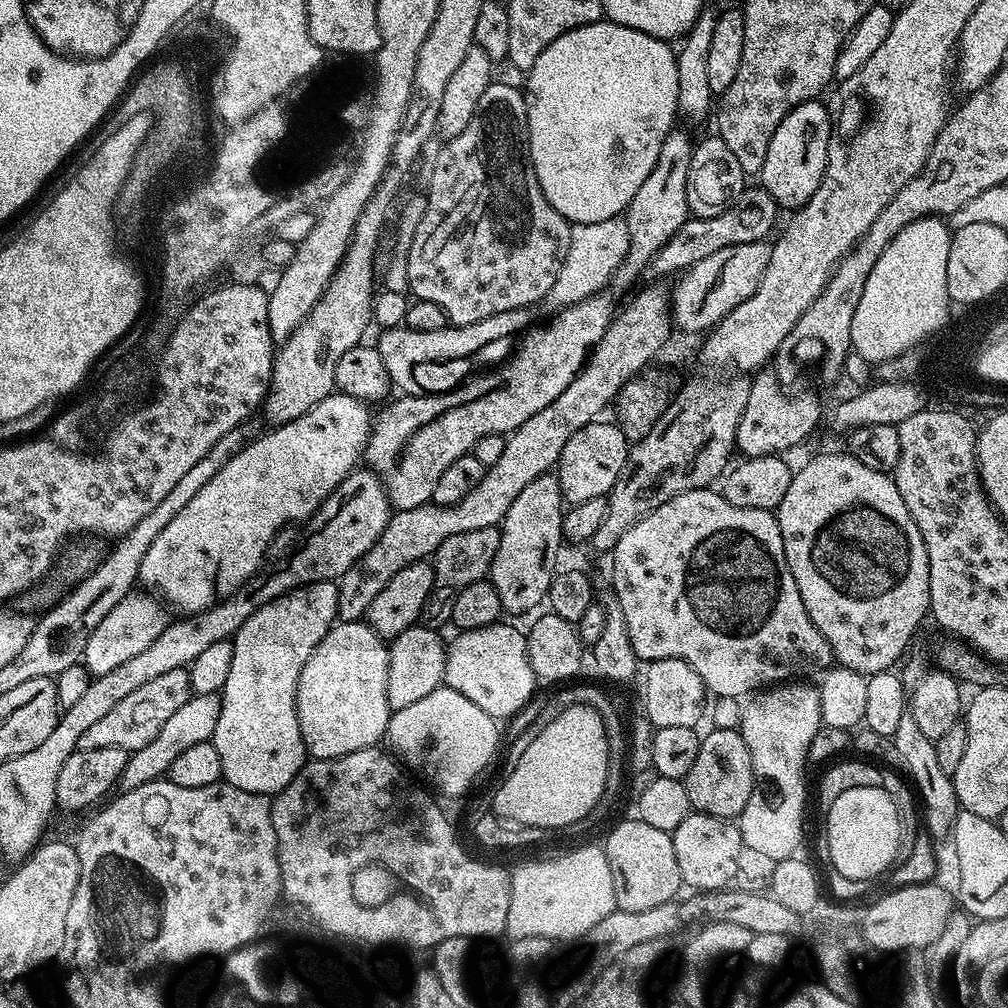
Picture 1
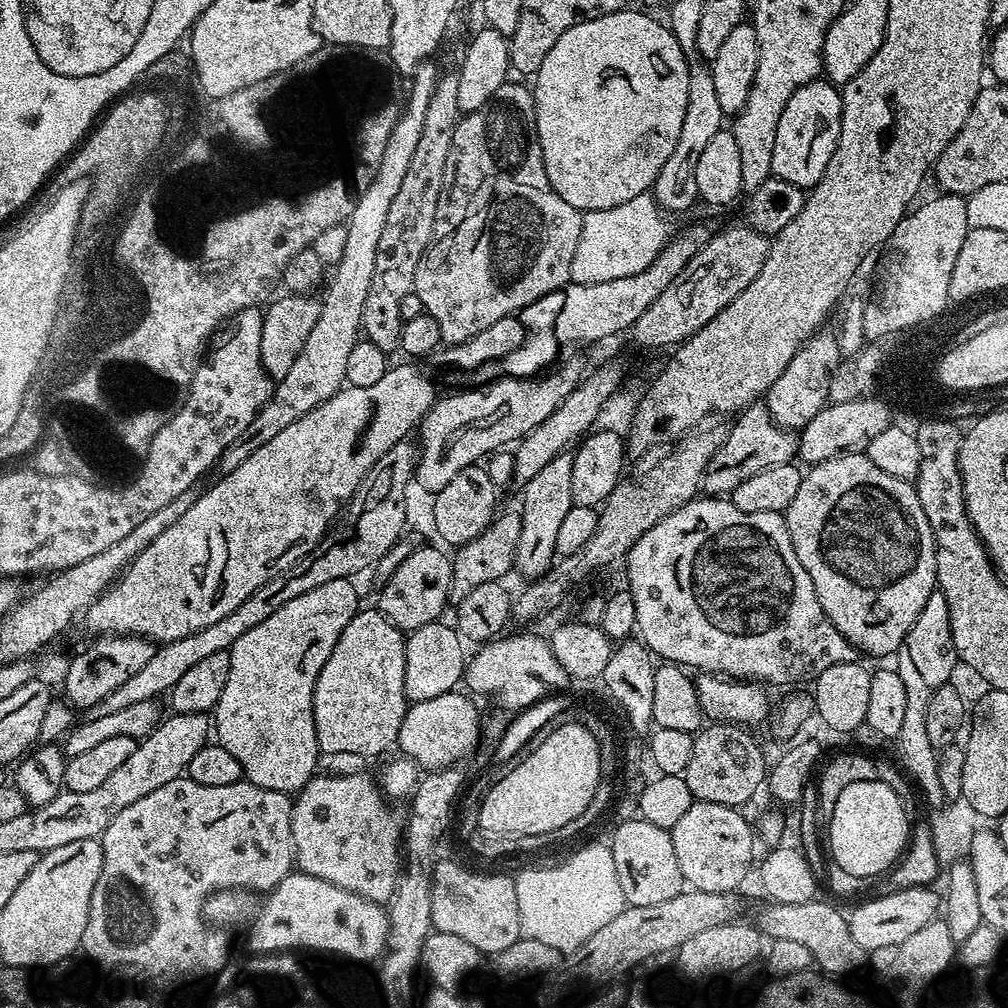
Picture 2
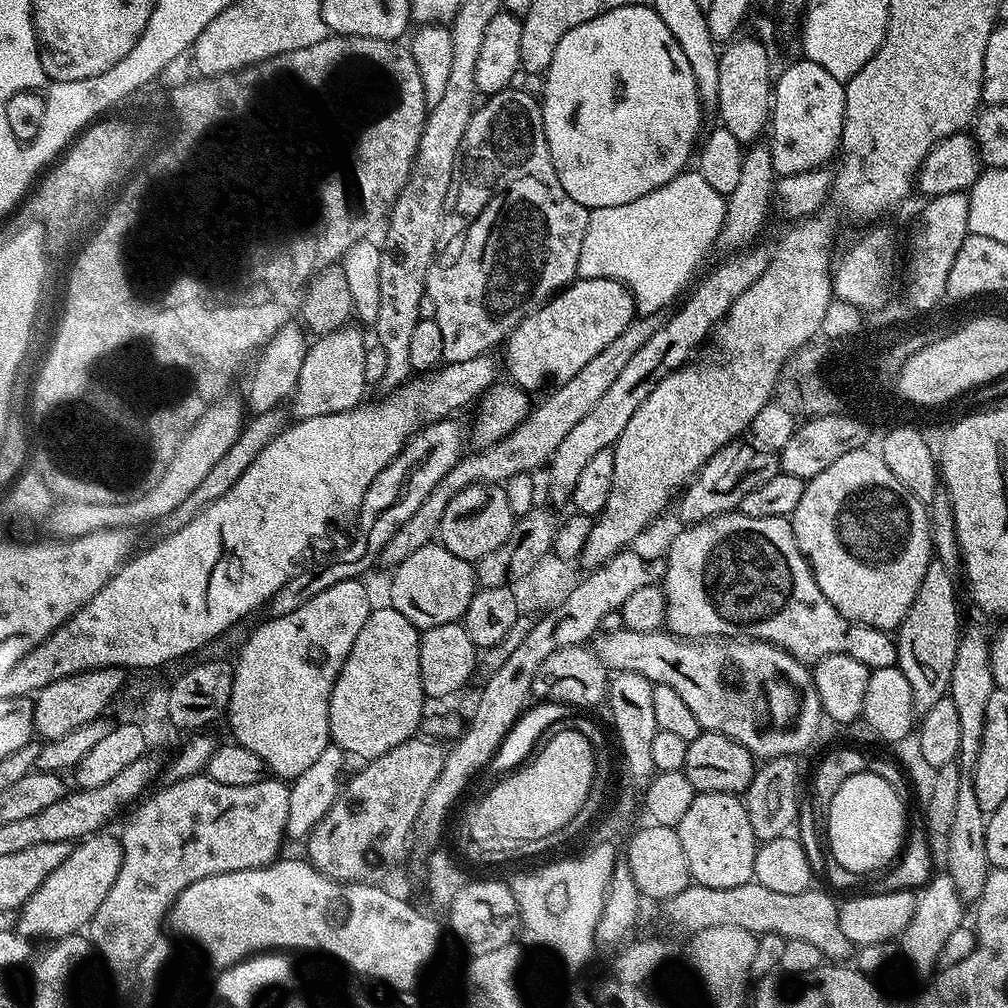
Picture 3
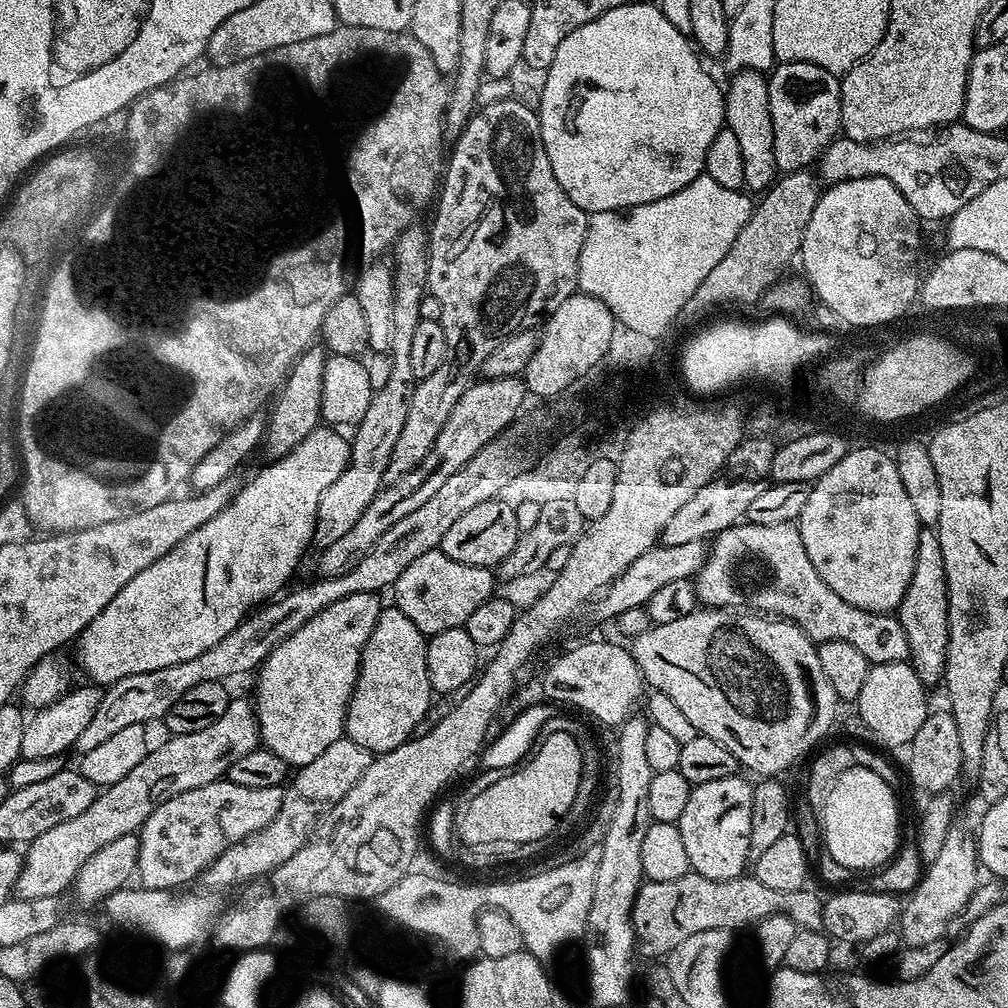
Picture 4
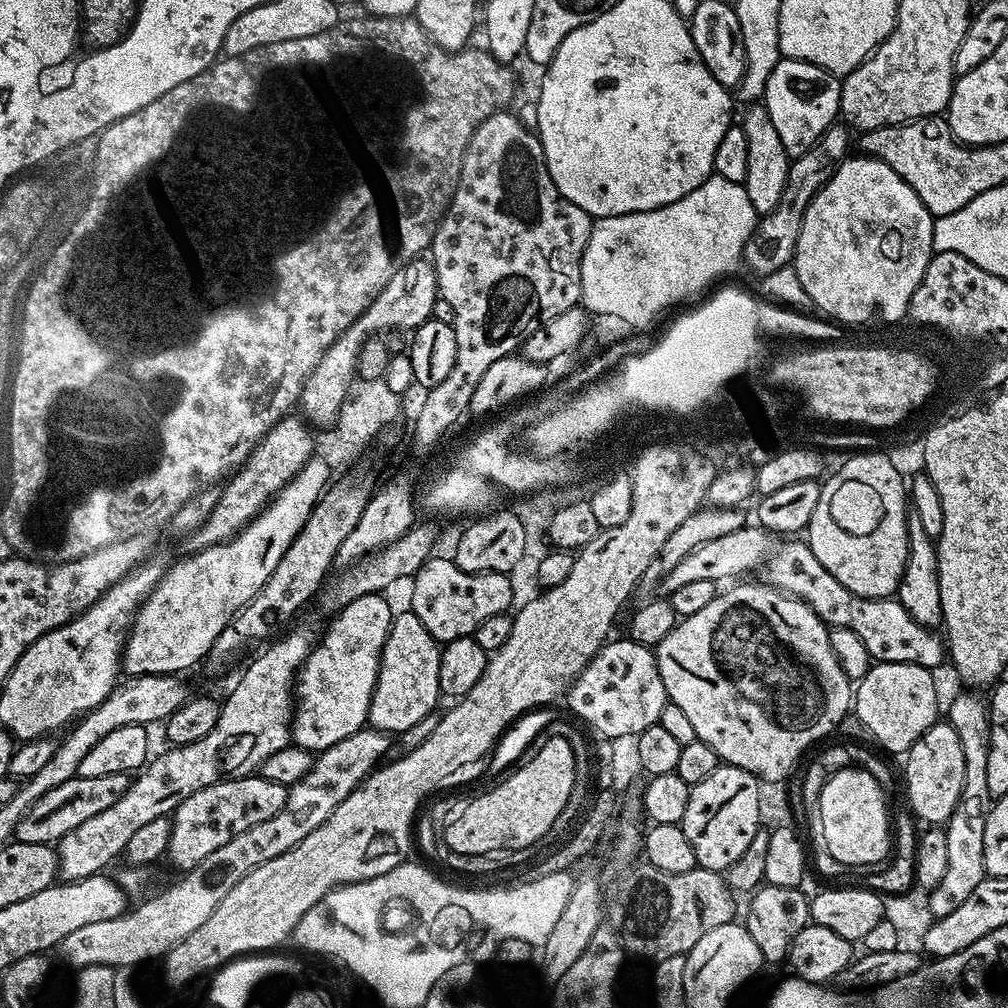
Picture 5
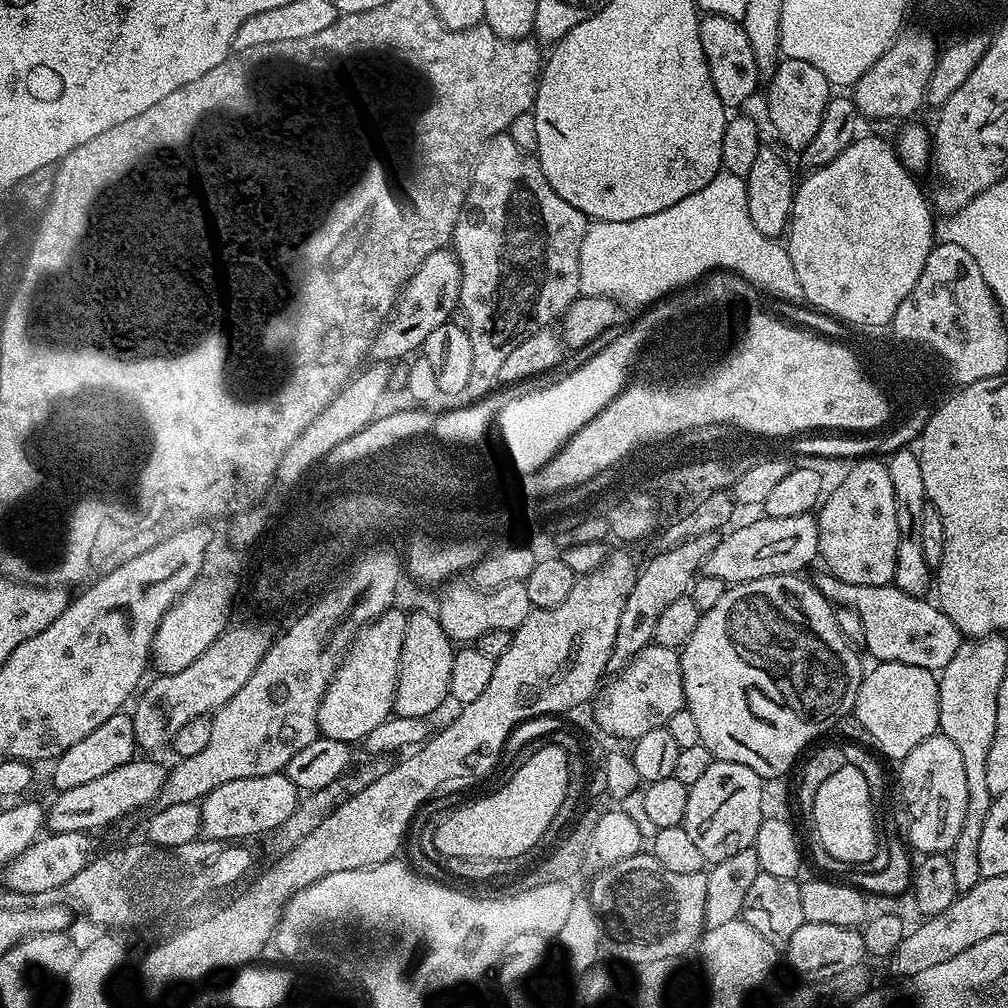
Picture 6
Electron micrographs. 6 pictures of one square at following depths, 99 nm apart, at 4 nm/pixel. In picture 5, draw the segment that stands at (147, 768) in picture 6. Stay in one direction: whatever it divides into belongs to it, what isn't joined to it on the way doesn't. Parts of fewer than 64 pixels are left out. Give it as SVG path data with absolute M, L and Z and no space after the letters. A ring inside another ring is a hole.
M129 773L105 774L98 778L82 778L76 775L73 780L62 782L62 786L54 786L54 790L46 790L16 826L15 839L21 844L55 845L70 830L78 830L82 822L94 818L94 814L102 814L102 810L114 806L122 794L126 794L130 783Z

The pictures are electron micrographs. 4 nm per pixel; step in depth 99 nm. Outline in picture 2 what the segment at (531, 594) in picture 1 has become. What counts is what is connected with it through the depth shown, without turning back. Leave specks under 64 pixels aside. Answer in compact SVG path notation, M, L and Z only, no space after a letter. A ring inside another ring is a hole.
M566 451L550 466L545 466L534 474L523 485L524 488L524 512L519 513L520 518L520 538L518 540L518 550L516 551L515 567L520 568L524 576L537 576L543 578L548 575L548 571L553 567L557 559L556 543L558 542L558 530L562 527L562 522L566 518L566 513L572 509L572 483L574 482L574 462L573 453Z

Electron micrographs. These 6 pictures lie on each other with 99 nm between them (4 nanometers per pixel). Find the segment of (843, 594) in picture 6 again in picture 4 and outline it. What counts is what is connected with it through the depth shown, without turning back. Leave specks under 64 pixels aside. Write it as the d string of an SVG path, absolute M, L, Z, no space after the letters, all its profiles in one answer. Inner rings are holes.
M741 522L722 530L711 541L707 557L694 577L694 591L697 601L710 608L744 609L791 620L816 644L827 640L850 642L850 646L858 646L869 665L903 664L909 659L906 630L902 630L899 615L858 610L858 606L842 602L810 562L795 523L762 526Z

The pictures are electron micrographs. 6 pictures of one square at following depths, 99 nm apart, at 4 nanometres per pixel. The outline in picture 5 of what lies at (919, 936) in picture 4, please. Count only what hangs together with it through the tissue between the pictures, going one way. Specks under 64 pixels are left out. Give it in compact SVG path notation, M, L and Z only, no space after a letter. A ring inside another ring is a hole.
M963 690L952 701L947 701L946 723L954 726L958 734L958 742L962 742L962 759L966 761L966 774L962 778L962 794L958 806L950 814L944 828L946 846L950 849L950 863L946 865L946 875L936 888L931 889L929 908L933 917L939 918L950 914L974 891L974 886L986 878L984 871L984 835L986 822L994 803L990 794L990 786L986 782L986 765L990 759L990 718L988 717L988 704L983 695L972 690Z

